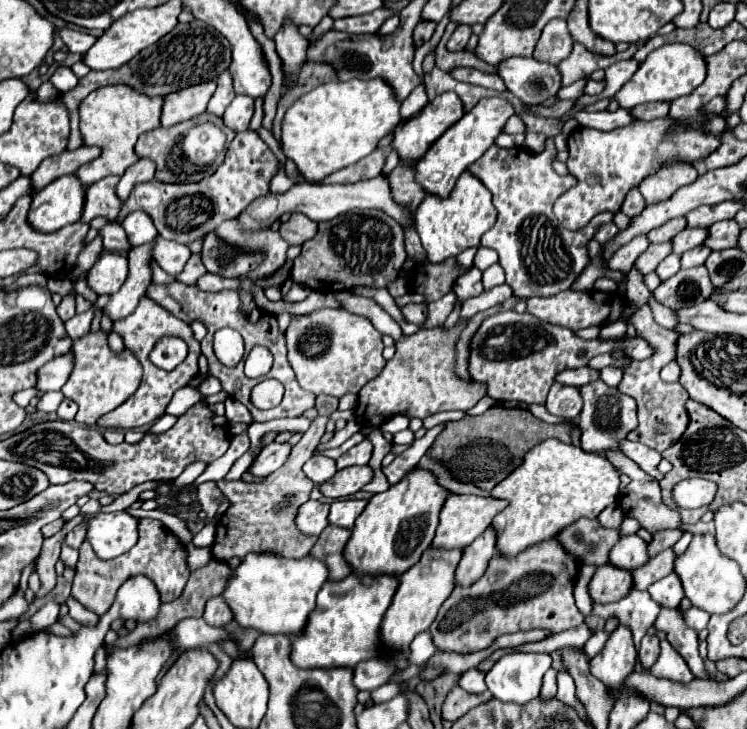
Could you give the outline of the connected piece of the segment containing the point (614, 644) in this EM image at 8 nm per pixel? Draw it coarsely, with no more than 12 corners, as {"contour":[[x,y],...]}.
{"contour":[[618,626],[590,672],[612,692],[634,672],[636,650]]}

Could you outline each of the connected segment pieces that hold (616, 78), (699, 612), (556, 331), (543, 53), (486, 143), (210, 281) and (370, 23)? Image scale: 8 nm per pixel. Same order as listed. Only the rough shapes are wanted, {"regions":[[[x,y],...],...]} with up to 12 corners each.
{"regions":[[[636,60],[606,68],[602,98],[614,96],[638,70]],[[690,606],[684,620],[696,632],[704,630],[710,614]],[[524,312],[472,340],[470,376],[498,402],[544,404],[592,356],[652,356],[642,338],[580,340]],[[566,20],[542,30],[534,58],[558,66],[570,56],[574,40]],[[482,98],[416,164],[426,192],[446,198],[494,144],[514,106]],[[206,272],[196,286],[200,290],[218,292],[238,288],[236,278]],[[390,8],[338,18],[334,30],[352,34],[378,32],[394,16]]]}

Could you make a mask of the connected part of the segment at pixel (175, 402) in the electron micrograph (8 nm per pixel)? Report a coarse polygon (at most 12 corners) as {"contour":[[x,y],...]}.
{"contour":[[180,388],[168,414],[182,416],[202,400],[196,388]]}

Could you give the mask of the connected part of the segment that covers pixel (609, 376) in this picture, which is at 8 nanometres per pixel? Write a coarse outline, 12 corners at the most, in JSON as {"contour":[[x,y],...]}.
{"contour":[[614,366],[600,370],[600,378],[608,386],[618,386],[622,380],[622,370]]}

